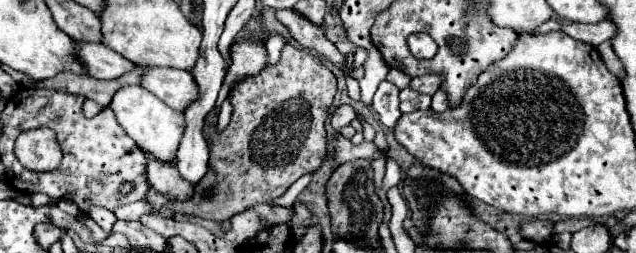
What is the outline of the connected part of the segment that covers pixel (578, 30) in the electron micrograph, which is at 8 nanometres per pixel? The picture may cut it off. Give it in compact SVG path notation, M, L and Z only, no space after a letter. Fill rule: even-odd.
M608 18L602 20L600 24L570 22L570 24L562 26L562 30L564 30L568 36L572 36L572 38L576 38L576 40L580 40L580 42L586 42L586 44L590 44L590 46L598 46L598 44L602 44L604 40L610 40L610 38L616 34L614 24L612 24Z

